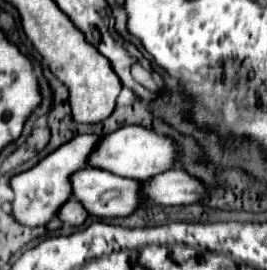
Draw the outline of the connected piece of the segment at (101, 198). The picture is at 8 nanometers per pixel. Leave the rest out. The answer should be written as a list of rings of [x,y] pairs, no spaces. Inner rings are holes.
[[[85,167],[83,171],[77,171],[73,175],[71,183],[73,183],[73,197],[77,197],[85,205],[85,209],[97,217],[129,217],[131,213],[135,213],[139,207],[145,205],[145,199],[141,197],[141,181],[125,179],[113,175],[111,171]]]

